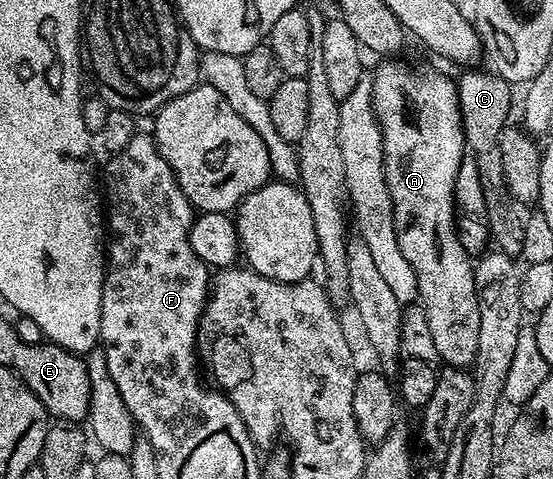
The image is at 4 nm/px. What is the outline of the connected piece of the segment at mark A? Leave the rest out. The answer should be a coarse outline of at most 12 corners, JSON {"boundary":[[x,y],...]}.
{"boundary":[[371,79],[397,245],[447,367],[478,351],[456,80]]}

